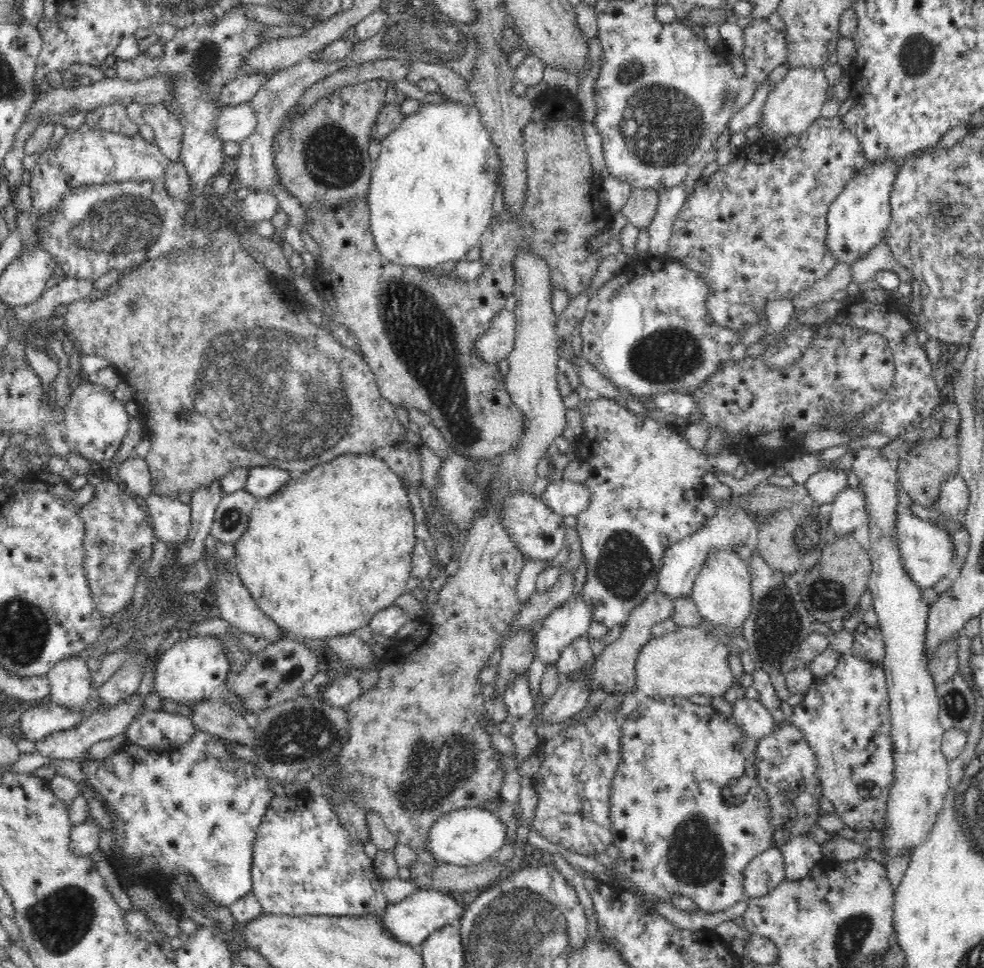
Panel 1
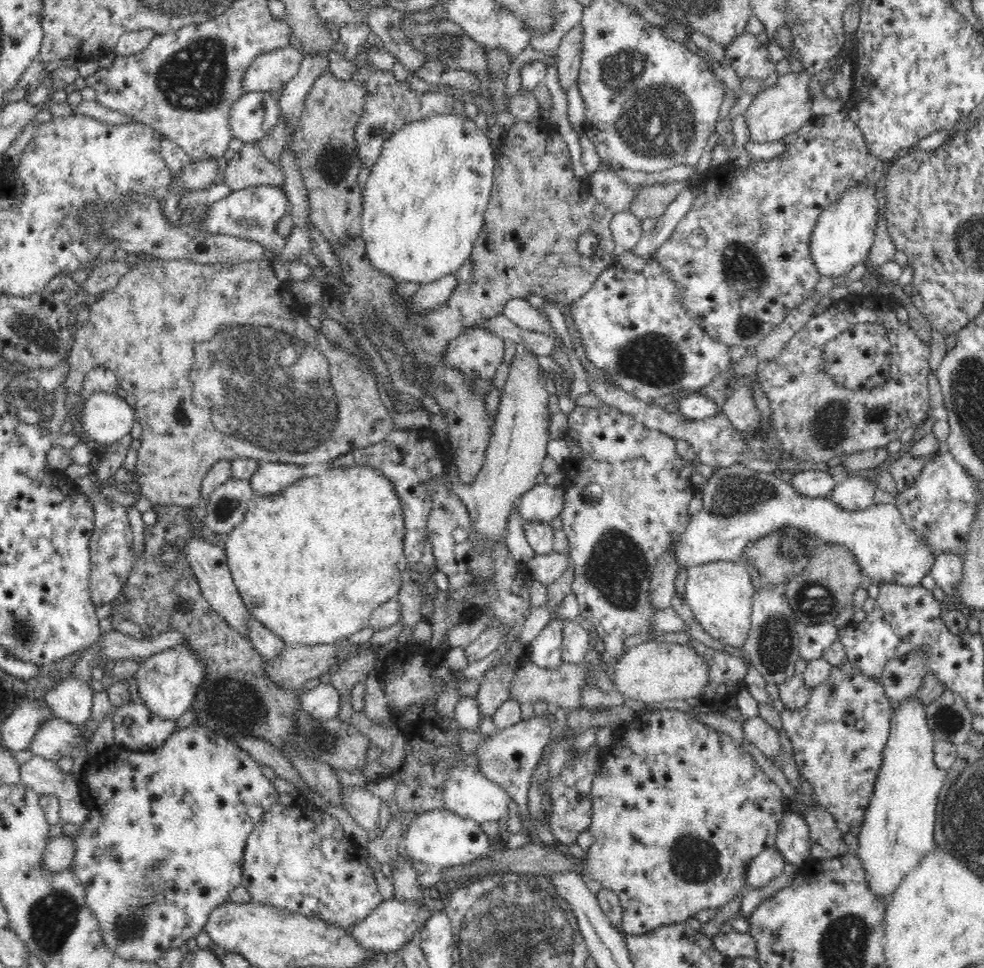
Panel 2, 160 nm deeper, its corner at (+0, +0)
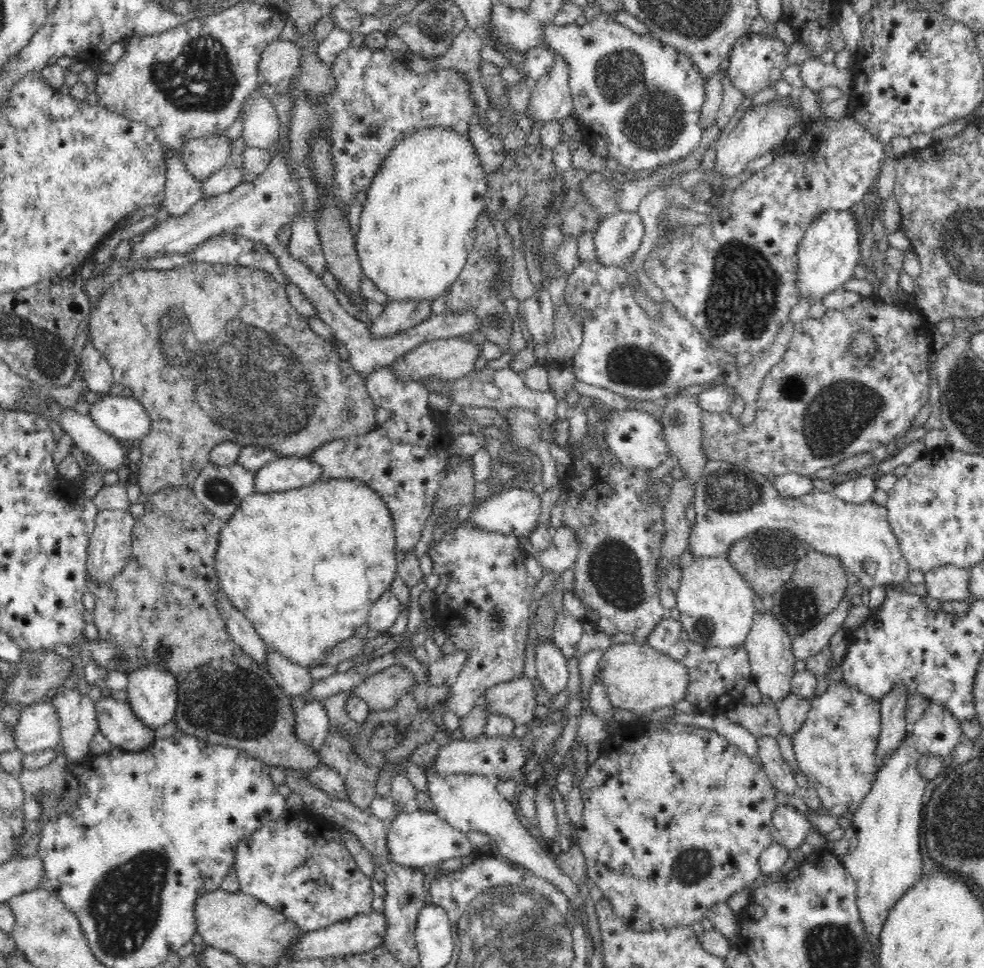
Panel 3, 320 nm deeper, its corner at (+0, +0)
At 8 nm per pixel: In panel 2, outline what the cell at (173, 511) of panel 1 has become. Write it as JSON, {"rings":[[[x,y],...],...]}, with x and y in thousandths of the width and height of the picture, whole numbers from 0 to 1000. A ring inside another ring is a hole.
{"rings":[[[195,556],[189,564],[189,577],[195,586],[197,596],[201,599],[207,618],[213,623],[214,629],[218,630],[240,653],[252,658],[252,638],[254,632],[248,624],[242,608],[238,604],[238,598],[234,592],[229,568],[222,563],[213,562],[211,559]]]}

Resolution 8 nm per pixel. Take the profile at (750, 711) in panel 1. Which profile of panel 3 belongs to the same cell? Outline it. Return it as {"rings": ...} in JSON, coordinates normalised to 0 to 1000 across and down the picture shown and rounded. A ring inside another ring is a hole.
{"rings":[[[772,760],[769,762],[771,770],[771,783],[774,792],[785,806],[790,816],[794,816],[800,822],[807,822],[811,818],[811,810],[807,805],[803,790],[795,782],[790,764],[785,760]]]}

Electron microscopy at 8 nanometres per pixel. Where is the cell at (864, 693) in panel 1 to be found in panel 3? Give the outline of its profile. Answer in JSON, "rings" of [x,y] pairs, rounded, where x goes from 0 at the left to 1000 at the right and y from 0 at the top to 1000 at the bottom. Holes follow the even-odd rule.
{"rings":[[[846,705],[838,716],[824,723],[824,732],[815,753],[805,758],[804,767],[813,796],[827,810],[836,837],[843,843],[853,844],[860,839],[868,841],[874,829],[884,818],[893,795],[890,770],[895,754],[895,726],[883,717],[864,710],[860,705]]]}

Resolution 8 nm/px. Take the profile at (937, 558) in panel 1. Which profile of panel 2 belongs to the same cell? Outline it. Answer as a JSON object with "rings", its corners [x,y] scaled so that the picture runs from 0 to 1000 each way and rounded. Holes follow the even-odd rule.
{"rings":[[[751,478],[742,483],[725,483],[717,487],[720,499],[713,508],[715,523],[708,531],[703,532],[699,545],[685,562],[685,571],[689,575],[689,588],[696,585],[698,589],[704,585],[718,581],[749,579],[756,572],[761,560],[783,553],[787,548],[803,544],[835,556],[838,561],[859,564],[872,580],[878,595],[890,603],[905,602],[916,605],[935,604],[937,597],[944,592],[951,574],[944,562],[923,546],[915,528],[907,521],[886,521],[880,527],[859,527],[841,513],[820,513],[811,509],[805,501],[793,496],[792,491],[764,488],[760,481]]]}

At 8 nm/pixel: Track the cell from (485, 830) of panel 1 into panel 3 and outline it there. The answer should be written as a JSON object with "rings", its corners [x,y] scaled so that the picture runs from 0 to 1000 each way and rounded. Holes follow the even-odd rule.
{"rings":[[[416,835],[414,839],[407,839],[399,845],[393,854],[391,864],[391,876],[395,882],[395,888],[407,895],[415,897],[428,897],[436,894],[440,897],[448,890],[458,886],[476,884],[483,874],[476,869],[474,861],[459,855],[449,847],[443,839]]]}

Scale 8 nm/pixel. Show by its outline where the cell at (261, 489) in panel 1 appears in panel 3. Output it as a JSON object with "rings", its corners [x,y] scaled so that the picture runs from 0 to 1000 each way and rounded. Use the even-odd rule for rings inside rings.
{"rings":[[[287,472],[271,478],[259,490],[262,509],[286,509],[319,501],[328,496],[327,483],[314,472]]]}

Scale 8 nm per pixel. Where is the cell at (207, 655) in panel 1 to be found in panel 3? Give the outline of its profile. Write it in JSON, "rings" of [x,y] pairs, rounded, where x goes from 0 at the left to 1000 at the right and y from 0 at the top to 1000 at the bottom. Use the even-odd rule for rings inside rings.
{"rings":[[[144,688],[130,697],[129,725],[154,754],[176,744],[181,727],[179,699],[167,688]]]}

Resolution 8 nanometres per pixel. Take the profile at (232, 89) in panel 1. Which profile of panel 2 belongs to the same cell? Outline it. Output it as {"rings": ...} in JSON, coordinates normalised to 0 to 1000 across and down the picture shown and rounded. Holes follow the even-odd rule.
{"rings":[[[296,48],[285,49],[265,56],[250,73],[246,92],[254,94],[280,94],[289,90],[304,73],[309,56]]]}

